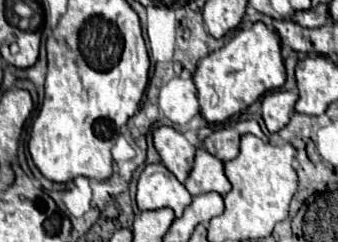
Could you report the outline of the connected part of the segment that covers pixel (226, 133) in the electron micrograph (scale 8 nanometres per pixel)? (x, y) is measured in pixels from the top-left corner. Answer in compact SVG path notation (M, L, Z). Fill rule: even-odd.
M241 120L237 124L223 126L223 128L211 132L205 140L201 140L199 148L209 152L211 156L217 156L223 162L233 160L239 154L239 138L243 134L255 134L259 138L265 138L255 120Z

